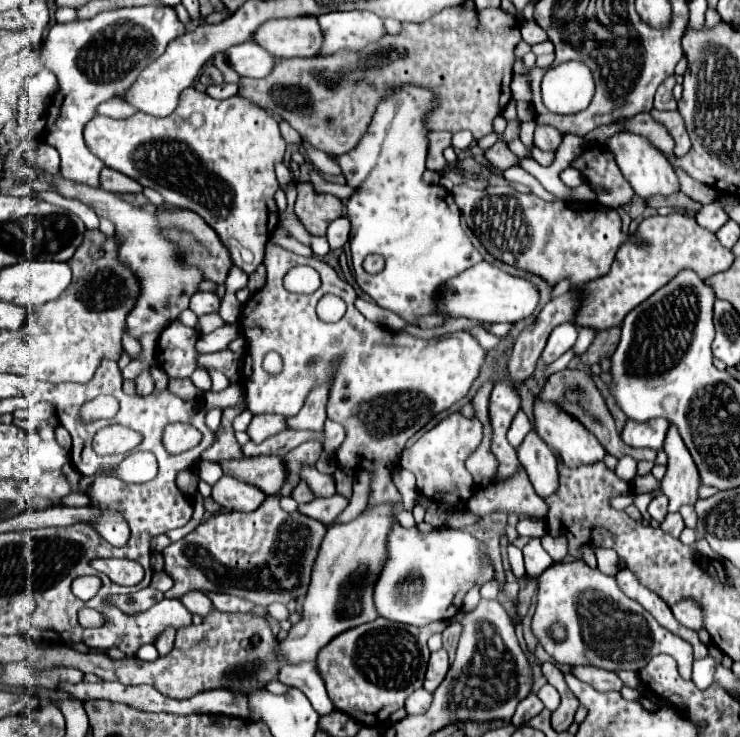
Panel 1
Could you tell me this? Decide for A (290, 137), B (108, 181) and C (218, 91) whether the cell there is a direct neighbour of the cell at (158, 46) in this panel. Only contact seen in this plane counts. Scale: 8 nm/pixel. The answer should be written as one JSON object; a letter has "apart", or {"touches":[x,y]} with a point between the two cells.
{"A":"apart","B":{"touches":[99,177]},"C":"apart"}

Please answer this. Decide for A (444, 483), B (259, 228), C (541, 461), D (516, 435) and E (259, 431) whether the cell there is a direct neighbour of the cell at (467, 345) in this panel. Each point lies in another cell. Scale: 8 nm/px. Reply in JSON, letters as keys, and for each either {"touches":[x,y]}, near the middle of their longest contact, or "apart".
{"A":{"touches":[400,457]},"B":{"touches":[264,252]},"C":"apart","D":"apart","E":{"touches":[270,413]}}

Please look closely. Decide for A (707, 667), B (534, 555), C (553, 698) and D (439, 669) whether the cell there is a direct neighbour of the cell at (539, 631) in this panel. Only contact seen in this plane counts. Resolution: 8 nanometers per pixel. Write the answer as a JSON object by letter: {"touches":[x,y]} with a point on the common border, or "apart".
{"A":{"touches":[691,669]},"B":{"touches":[544,570]},"C":"apart","D":"apart"}

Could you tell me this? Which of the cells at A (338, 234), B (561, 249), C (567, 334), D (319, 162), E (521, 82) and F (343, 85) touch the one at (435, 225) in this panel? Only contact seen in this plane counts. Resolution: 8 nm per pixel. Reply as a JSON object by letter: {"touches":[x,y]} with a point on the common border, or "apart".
{"A":{"touches":[350,227]},"B":{"touches":[457,206]},"C":"apart","D":{"touches":[334,163]},"E":"apart","F":{"touches":[409,83]}}

